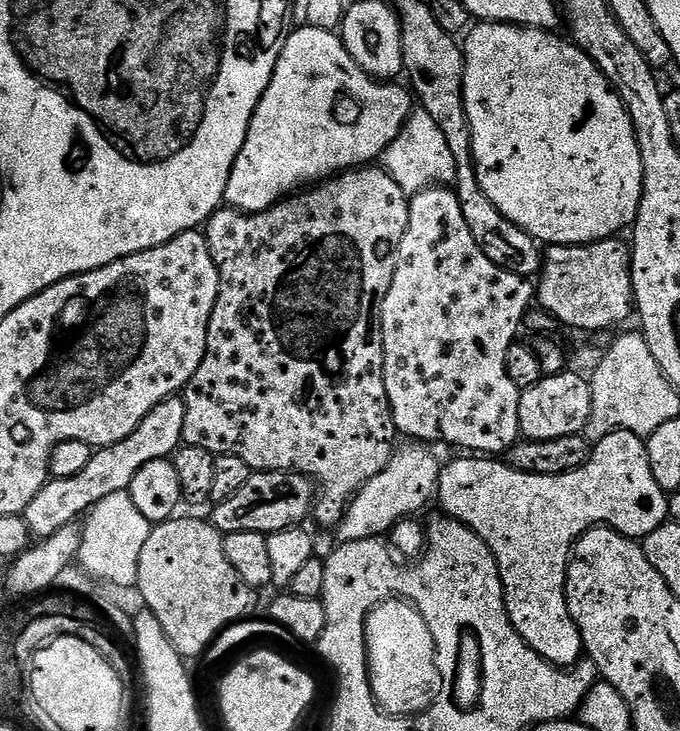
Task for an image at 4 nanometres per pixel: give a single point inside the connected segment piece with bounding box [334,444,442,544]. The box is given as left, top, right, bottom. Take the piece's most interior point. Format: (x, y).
(412, 478)

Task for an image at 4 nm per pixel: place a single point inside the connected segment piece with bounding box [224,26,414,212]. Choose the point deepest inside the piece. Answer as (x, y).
(322, 114)

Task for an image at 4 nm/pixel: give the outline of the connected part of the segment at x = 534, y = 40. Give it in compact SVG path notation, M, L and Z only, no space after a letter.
M480 22L475 25L467 33L466 39L463 41L462 47L464 50L464 105L466 106L466 114L470 122L470 134L472 135L472 157L476 163L476 173L478 174L478 182L482 186L482 190L486 190L486 198L490 198L490 202L494 202L494 206L498 206L500 213L506 218L510 218L510 222L514 222L522 230L529 232L537 241L543 242L548 240L549 245L553 244L595 244L597 240L607 240L620 234L620 231L627 229L629 225L635 221L638 214L638 206L642 198L642 154L638 154L638 142L634 134L634 126L630 114L626 110L626 106L620 100L620 95L612 89L612 84L602 74L602 70L597 64L583 52L575 42L571 39L556 36L552 30L537 30L534 28L523 28L517 24L490 24Z

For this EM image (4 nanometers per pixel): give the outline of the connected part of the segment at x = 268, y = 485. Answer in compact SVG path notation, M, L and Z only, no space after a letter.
M257 472L226 502L211 509L210 522L219 532L239 534L241 530L269 536L278 530L295 528L305 523L304 519L314 512L314 484L301 472Z

